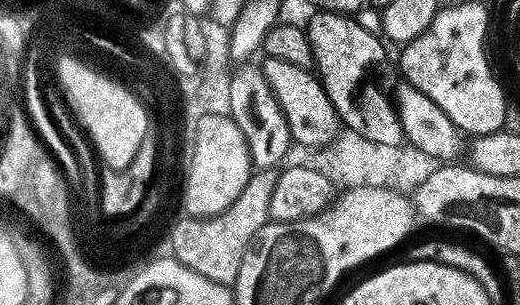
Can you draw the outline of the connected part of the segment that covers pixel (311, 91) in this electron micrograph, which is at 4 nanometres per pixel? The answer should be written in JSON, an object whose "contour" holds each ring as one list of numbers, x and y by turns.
{"contour":[[267,58,261,69,269,88,273,88,275,99,281,104,289,120,292,139,300,146,330,148,341,137,341,123,338,112,326,95,318,77,308,67,289,64,289,60]]}

